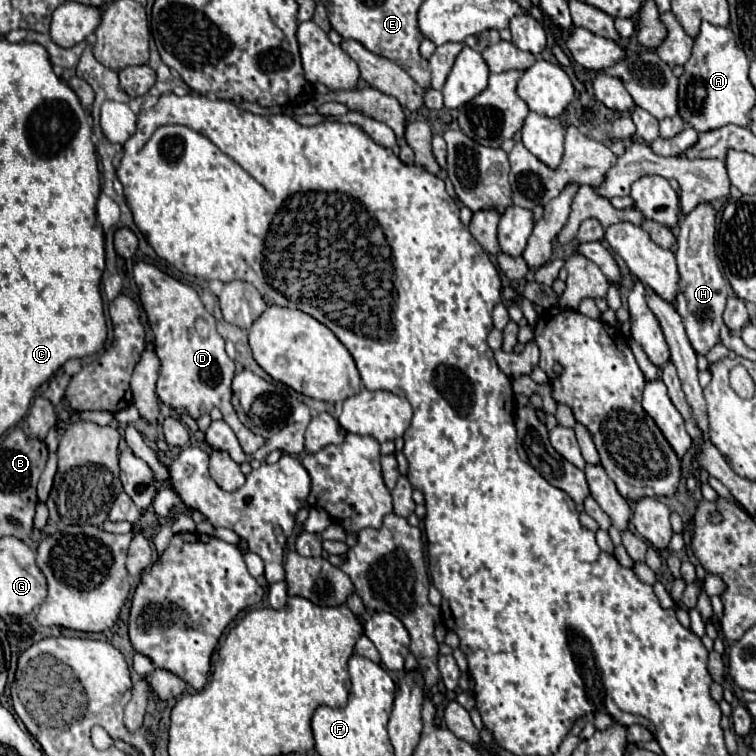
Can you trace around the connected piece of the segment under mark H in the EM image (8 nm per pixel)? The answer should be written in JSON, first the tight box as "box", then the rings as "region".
{"box":[675,204,727,354],"region":[[[701,204],[681,218],[675,256],[679,268],[679,294],[675,310],[683,320],[693,350],[697,354],[707,354],[719,342],[719,328],[723,324],[723,310],[727,302],[727,282],[717,268],[715,210],[711,204]]]}

